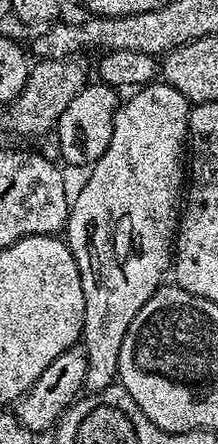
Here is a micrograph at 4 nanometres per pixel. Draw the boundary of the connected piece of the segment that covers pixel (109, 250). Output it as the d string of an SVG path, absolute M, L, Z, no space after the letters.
M165 82L145 84L128 96L131 97L120 103L115 114L113 138L109 138L105 154L101 154L99 161L86 173L83 189L76 196L74 193L70 201L65 229L65 239L81 274L81 290L85 290L81 343L89 358L85 385L92 393L116 383L125 334L129 326L133 326L137 310L141 310L164 283L163 271L172 267L177 209L185 192L185 157L189 152L188 100Z

